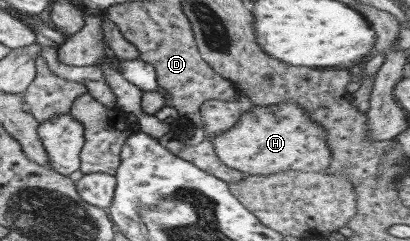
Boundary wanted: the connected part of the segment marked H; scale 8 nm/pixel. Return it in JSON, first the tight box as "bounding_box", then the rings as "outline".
{"bounding_box":[212,103,330,176],"outline":[[[293,103],[279,105],[253,105],[248,111],[242,112],[233,127],[220,132],[212,138],[214,153],[226,166],[246,175],[265,176],[282,170],[297,170],[301,172],[323,171],[328,167],[330,152],[326,145],[325,131],[306,115],[302,108]]]}

